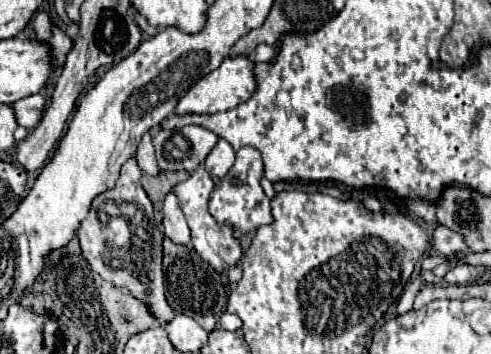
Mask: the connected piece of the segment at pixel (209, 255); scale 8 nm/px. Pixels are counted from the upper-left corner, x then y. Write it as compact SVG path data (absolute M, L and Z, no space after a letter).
M203 163L191 173L191 177L187 181L181 181L179 185L175 185L175 193L179 195L179 201L181 201L181 207L183 207L183 213L187 217L187 223L189 223L189 229L191 229L191 243L195 247L195 251L215 269L215 271L227 271L229 267L237 265L241 255L243 255L243 249L241 249L241 241L231 237L231 229L229 227L223 227L219 225L207 211L207 201L209 201L209 193L215 189L215 183L213 179L209 177L209 173L205 171Z

